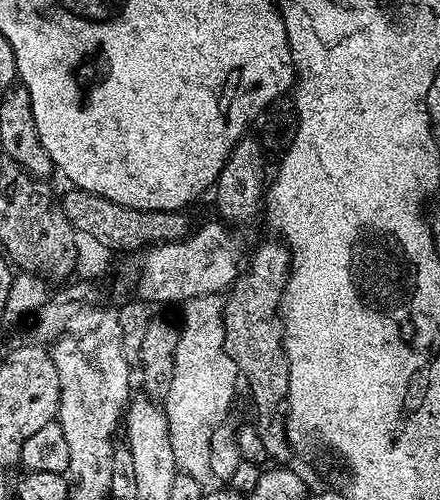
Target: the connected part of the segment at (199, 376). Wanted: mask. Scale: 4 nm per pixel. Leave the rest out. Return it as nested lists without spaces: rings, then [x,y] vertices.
[[[215,294],[191,298],[184,301],[181,310],[175,378],[171,378],[171,390],[163,397],[163,407],[178,469],[204,481],[211,470],[211,434],[230,419],[229,407],[237,396],[239,373],[225,349],[224,299]]]

